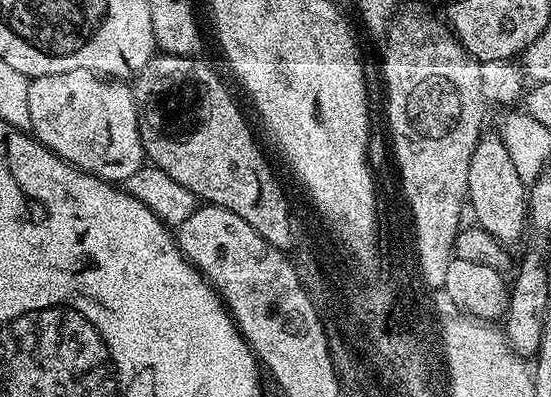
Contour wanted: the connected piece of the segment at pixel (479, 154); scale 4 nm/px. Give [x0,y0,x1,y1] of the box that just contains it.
[467,132,529,243]

